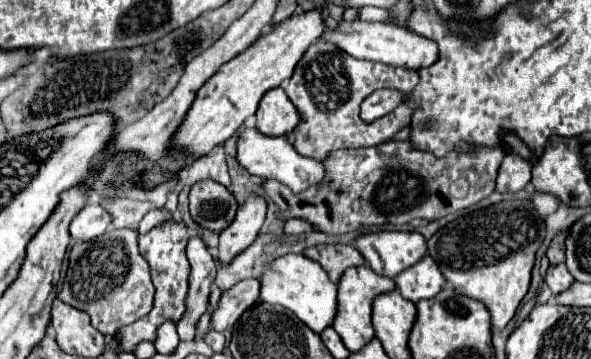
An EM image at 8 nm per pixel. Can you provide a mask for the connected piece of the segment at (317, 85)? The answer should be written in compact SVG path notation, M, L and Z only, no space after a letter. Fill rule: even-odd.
M318 39L312 47L308 47L308 51L294 69L294 75L284 83L286 95L300 111L300 123L294 127L294 131L288 133L288 139L298 153L318 161L324 161L324 157L328 157L328 153L336 149L376 147L384 141L390 141L400 129L410 125L412 119L410 103L408 101L400 103L392 113L372 123L360 119L360 103L376 89L386 87L398 89L402 95L410 95L416 83L418 83L416 71L348 57L348 53L336 49L336 45Z

